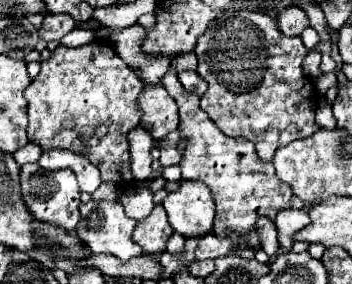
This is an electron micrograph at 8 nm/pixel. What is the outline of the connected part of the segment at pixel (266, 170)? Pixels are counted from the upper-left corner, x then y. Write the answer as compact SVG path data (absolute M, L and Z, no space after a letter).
M174 66L168 68L166 76L162 76L162 86L176 100L180 112L180 130L182 138L186 138L186 152L180 160L182 178L184 180L200 180L212 190L212 198L216 204L214 216L214 234L230 236L234 248L238 246L238 236L242 234L250 248L260 248L260 240L252 234L258 216L268 216L274 220L276 212L282 208L290 208L292 188L278 180L272 162L262 162L256 156L254 144L246 138L230 138L222 134L212 120L202 112L200 98L192 92L186 92L178 82Z

